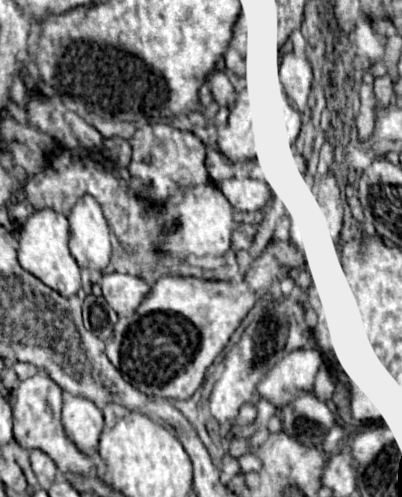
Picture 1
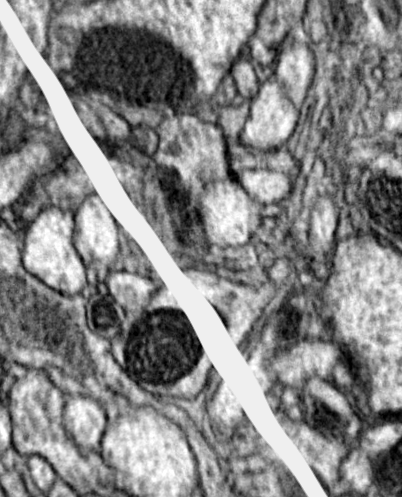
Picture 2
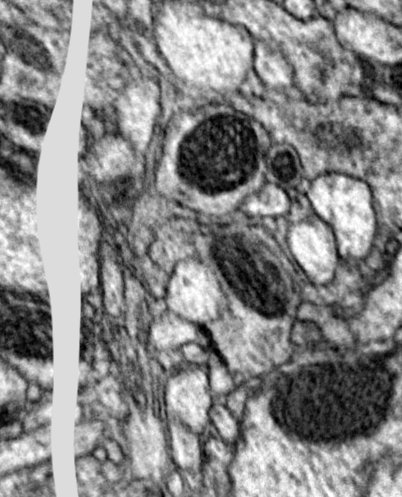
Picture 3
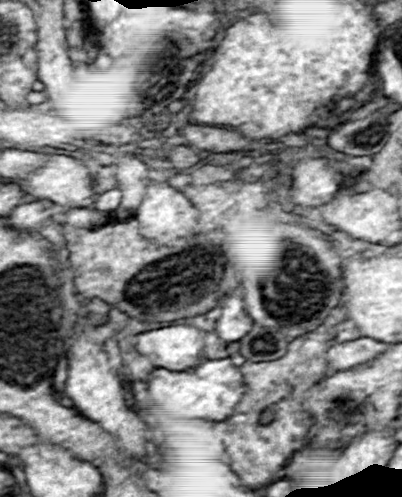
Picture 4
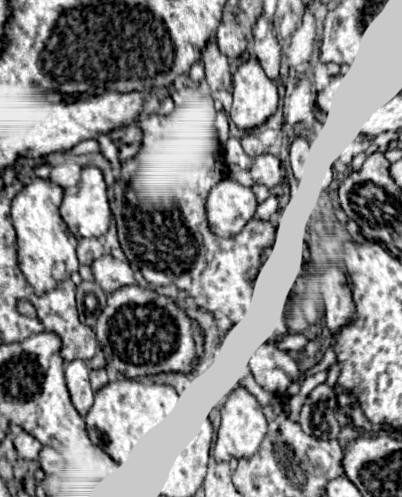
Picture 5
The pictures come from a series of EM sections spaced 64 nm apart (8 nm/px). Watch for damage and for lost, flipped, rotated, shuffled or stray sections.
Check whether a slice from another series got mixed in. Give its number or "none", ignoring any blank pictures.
none

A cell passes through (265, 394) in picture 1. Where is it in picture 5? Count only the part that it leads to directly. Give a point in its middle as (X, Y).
(275, 369)

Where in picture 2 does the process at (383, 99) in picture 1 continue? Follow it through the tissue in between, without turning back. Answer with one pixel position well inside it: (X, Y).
(395, 67)

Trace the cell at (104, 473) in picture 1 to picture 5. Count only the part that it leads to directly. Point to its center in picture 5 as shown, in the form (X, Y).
(140, 425)

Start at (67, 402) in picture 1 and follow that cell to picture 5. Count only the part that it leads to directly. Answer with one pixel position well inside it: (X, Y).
(77, 374)

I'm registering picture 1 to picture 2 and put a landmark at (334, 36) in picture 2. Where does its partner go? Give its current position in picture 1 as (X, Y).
(328, 42)

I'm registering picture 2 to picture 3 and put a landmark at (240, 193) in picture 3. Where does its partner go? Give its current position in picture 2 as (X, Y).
(151, 303)

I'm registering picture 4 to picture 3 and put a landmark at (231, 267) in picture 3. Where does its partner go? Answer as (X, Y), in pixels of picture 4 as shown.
(183, 262)

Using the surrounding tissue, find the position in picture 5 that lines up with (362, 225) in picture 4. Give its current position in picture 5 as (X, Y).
(231, 415)

